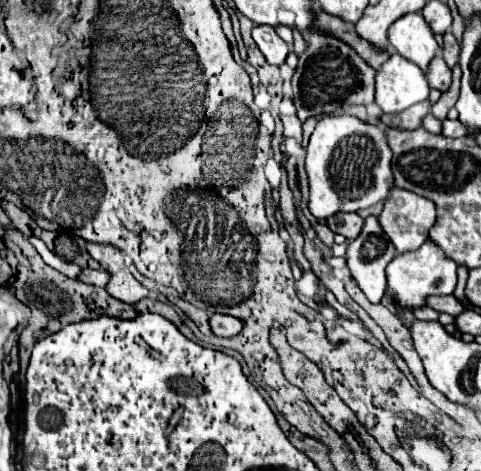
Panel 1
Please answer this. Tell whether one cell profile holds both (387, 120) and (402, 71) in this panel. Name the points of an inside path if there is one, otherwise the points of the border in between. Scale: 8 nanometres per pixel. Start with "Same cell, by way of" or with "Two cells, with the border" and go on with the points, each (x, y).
Two cells, with the border (381, 112), (388, 114), (400, 113), (417, 103), (427, 100)

